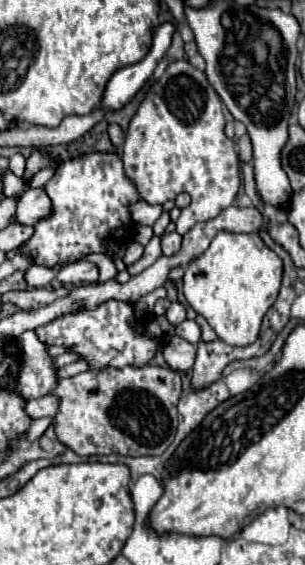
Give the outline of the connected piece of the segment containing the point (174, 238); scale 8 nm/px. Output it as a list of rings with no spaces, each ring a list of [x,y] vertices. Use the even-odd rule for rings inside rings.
[[[176,231],[162,235],[160,247],[162,247],[162,253],[164,253],[164,255],[174,255],[174,253],[180,249],[180,245],[182,245],[182,237],[180,237]]]

